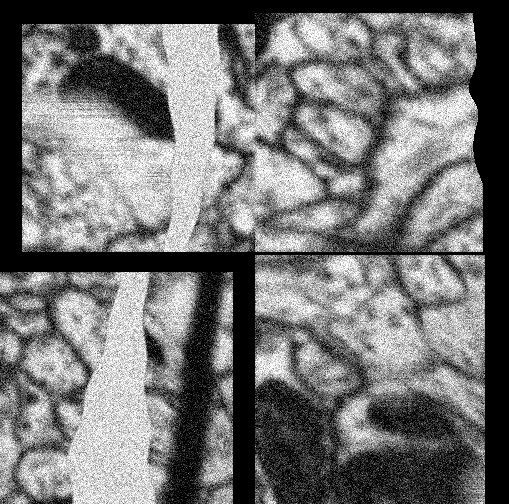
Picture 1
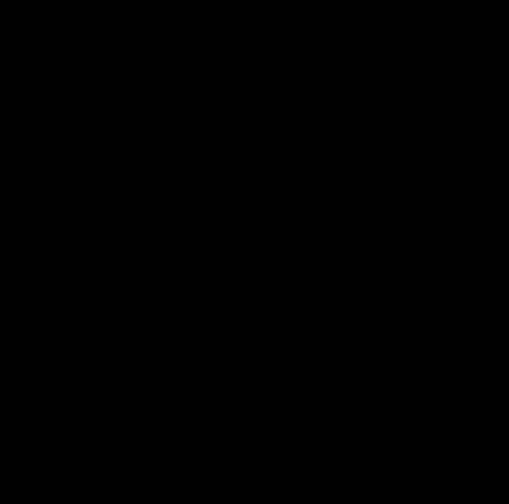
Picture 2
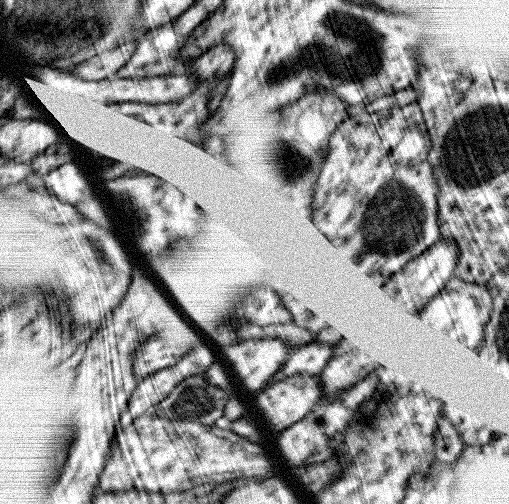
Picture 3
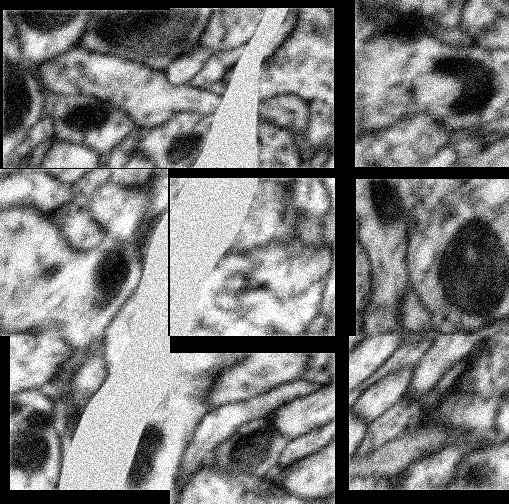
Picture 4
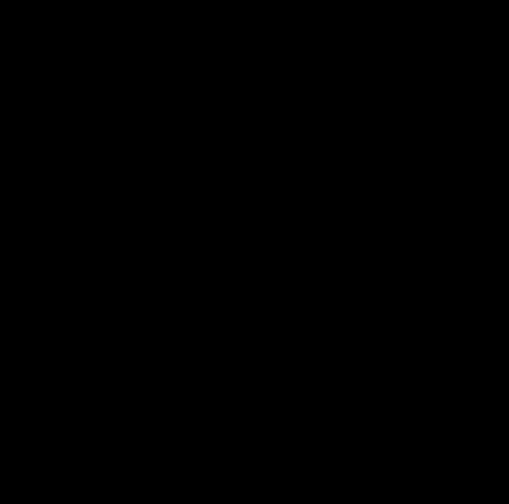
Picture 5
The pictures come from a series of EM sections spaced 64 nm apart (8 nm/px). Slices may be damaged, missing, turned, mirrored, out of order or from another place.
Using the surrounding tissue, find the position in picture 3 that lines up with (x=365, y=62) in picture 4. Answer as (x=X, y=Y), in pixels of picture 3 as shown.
(x=275, y=15)

